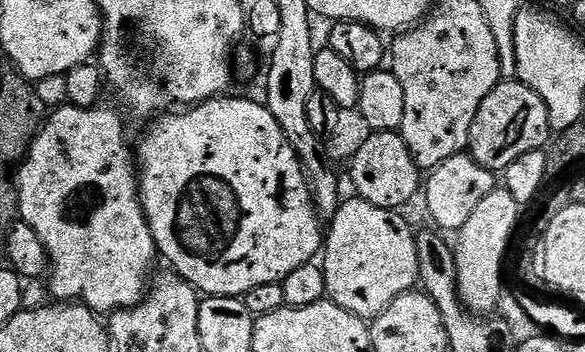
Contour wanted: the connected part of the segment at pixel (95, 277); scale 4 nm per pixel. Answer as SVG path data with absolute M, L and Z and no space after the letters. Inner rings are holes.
M64 106L56 108L44 119L43 127L35 135L17 168L17 187L19 190L18 215L22 223L27 224L37 234L45 250L49 261L49 275L46 277L47 288L52 292L54 299L59 302L74 302L83 304L96 314L110 314L120 312L123 308L132 308L135 304L142 302L144 295L152 279L151 267L157 261L157 249L155 239L149 230L147 215L143 212L143 205L139 203L139 174L137 171L137 160L133 155L133 148L127 145L127 132L123 129L123 120L111 108L104 106L92 106L90 108L76 108Z

